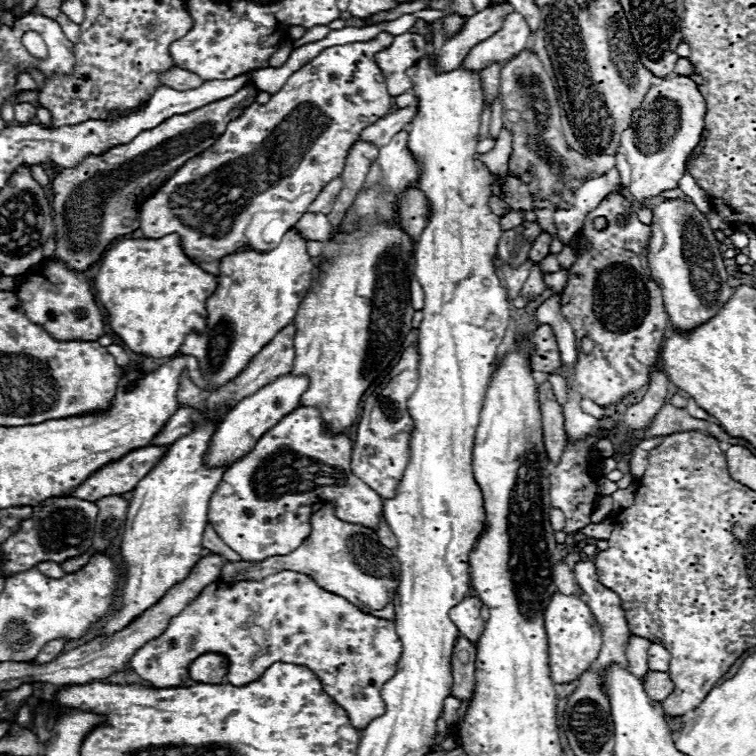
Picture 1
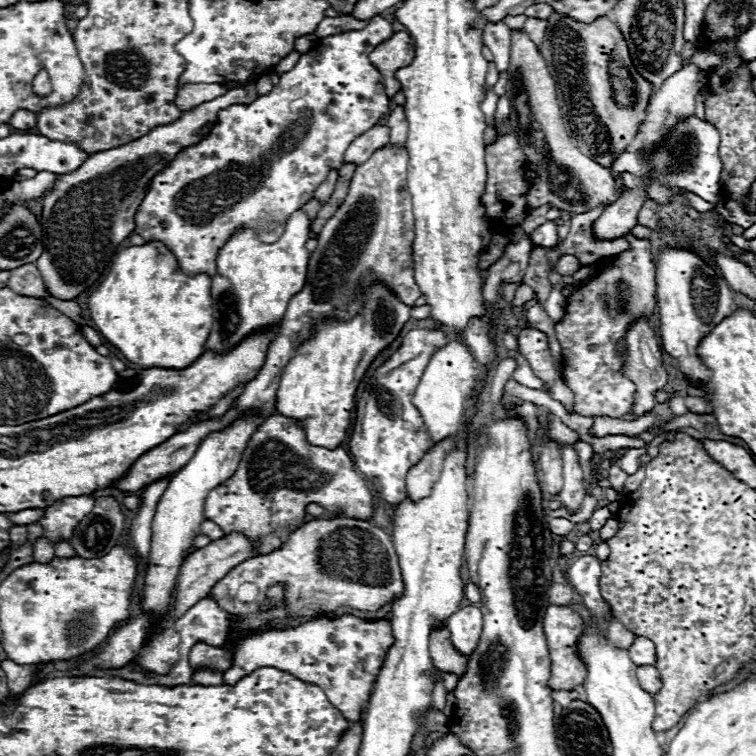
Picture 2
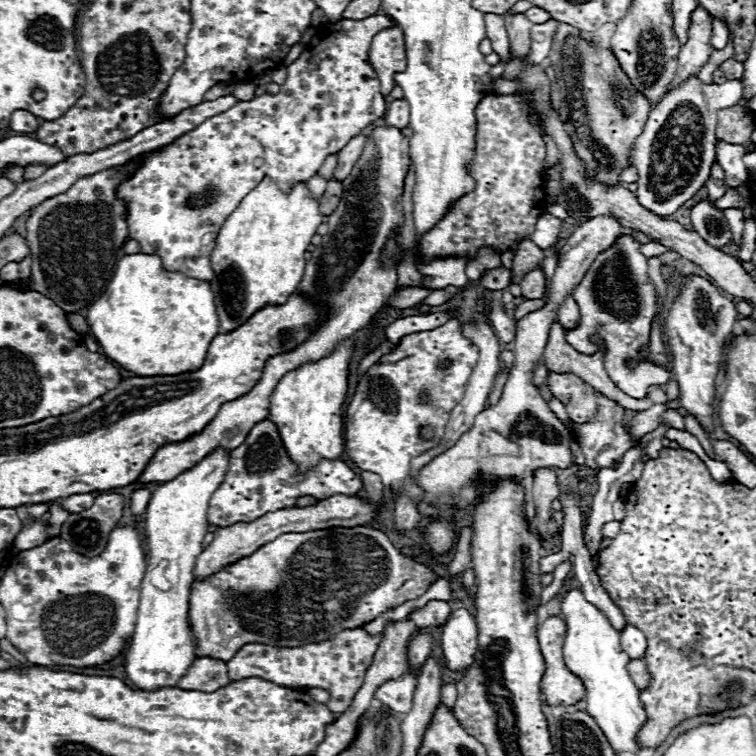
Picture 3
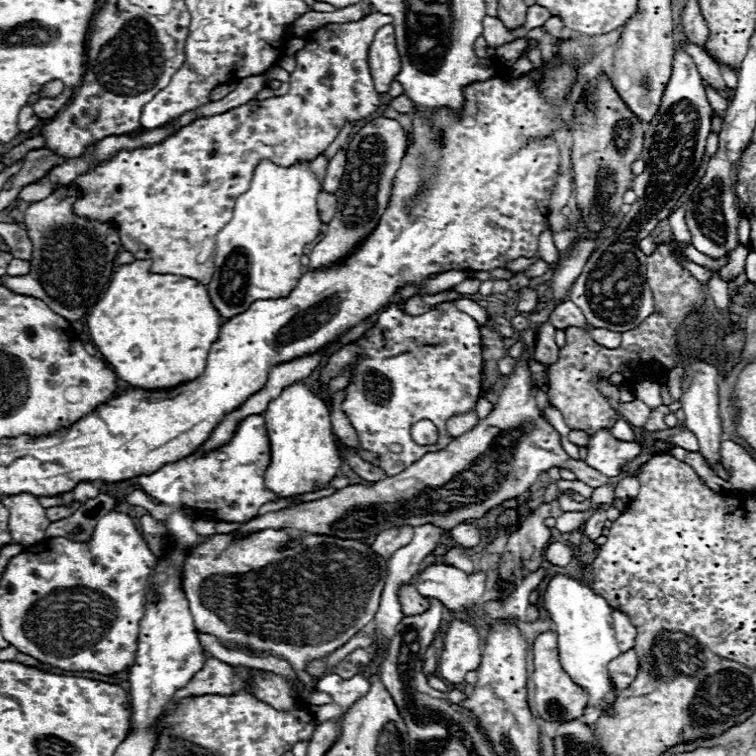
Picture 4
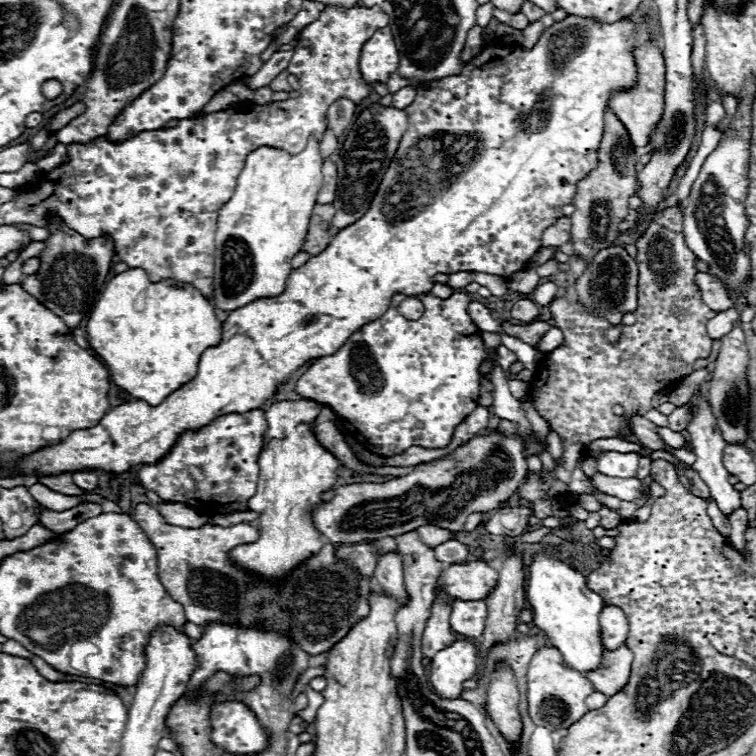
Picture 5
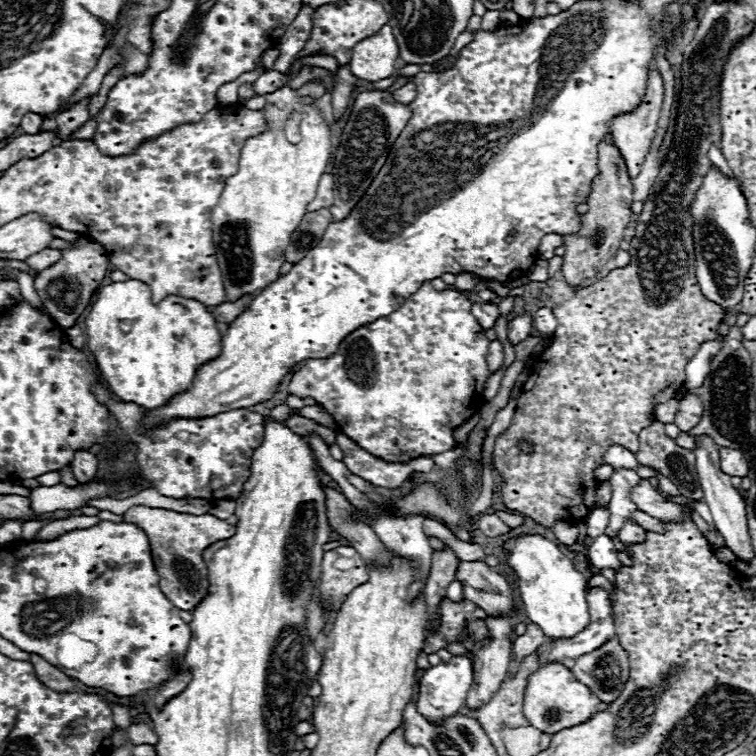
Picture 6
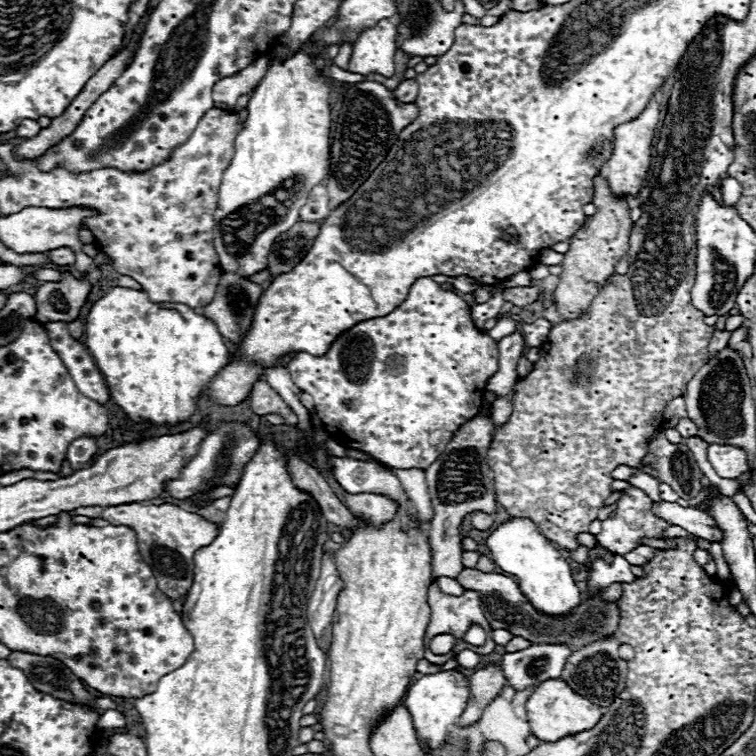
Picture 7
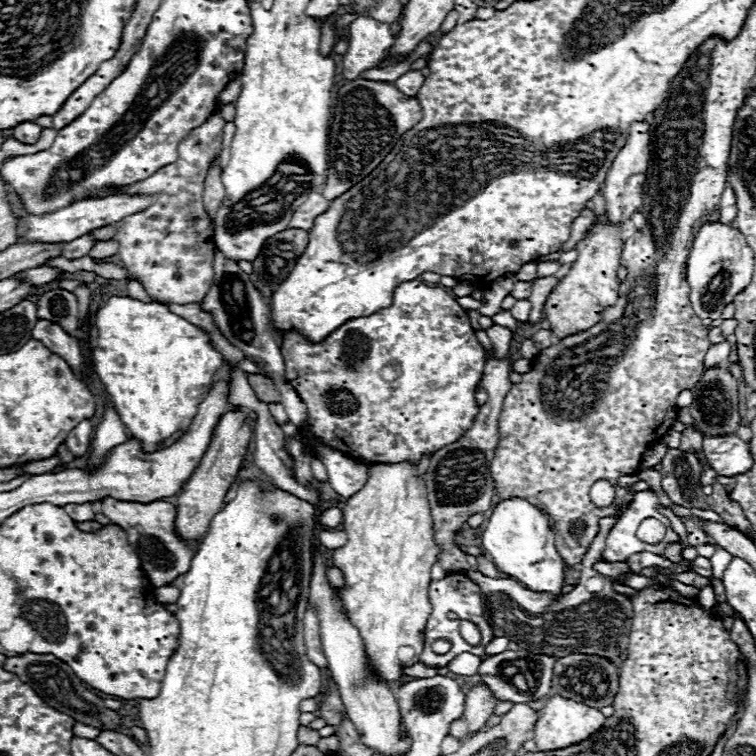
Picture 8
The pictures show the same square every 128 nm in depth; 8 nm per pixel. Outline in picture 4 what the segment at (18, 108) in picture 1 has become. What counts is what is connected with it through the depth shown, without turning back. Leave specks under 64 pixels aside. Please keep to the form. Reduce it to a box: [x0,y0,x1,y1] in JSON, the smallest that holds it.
[18,106,40,132]

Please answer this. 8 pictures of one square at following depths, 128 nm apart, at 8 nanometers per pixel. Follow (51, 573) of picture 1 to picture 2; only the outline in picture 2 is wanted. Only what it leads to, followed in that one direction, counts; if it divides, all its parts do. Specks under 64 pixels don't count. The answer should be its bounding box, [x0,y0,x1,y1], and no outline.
[34,538,54,564]

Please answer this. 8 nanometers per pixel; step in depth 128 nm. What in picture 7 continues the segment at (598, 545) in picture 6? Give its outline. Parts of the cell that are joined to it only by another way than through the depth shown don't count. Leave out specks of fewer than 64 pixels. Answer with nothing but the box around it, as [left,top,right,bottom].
[500,554,632,688]

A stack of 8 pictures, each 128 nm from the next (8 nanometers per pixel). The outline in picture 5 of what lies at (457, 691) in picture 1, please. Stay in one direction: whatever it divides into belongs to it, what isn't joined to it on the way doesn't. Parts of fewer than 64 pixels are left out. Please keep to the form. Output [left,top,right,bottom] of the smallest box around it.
[374,554,408,606]

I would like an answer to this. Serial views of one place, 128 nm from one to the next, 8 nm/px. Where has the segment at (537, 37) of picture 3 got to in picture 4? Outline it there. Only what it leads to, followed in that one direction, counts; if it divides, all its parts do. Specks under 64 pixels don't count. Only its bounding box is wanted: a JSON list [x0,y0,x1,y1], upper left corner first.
[544,16,564,36]

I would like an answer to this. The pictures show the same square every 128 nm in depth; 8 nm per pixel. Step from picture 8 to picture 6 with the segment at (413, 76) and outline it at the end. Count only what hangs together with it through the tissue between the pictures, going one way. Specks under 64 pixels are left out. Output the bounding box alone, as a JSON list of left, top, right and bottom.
[392,82,416,104]

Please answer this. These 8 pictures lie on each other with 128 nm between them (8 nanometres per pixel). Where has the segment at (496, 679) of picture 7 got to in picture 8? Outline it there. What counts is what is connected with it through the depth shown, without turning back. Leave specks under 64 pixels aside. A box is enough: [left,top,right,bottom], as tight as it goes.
[450,682,496,738]

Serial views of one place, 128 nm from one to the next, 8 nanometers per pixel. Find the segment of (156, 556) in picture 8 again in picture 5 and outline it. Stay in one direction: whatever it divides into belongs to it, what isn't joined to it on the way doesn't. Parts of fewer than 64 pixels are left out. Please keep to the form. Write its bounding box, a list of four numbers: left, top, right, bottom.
[134,504,372,656]

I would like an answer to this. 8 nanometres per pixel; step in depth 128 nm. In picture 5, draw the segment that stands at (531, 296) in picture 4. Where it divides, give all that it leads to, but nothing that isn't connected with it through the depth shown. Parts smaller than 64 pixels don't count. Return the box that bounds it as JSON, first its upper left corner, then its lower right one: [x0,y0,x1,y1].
[512,298,540,322]

